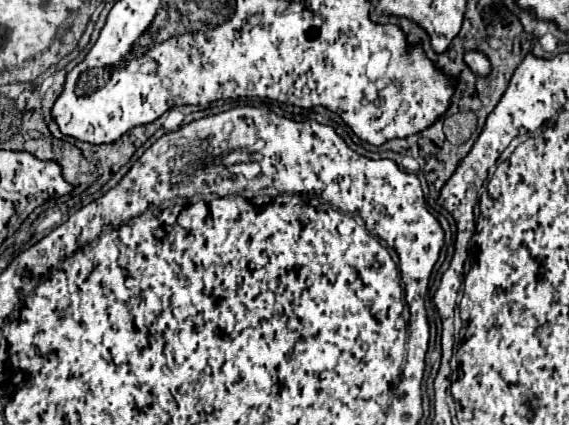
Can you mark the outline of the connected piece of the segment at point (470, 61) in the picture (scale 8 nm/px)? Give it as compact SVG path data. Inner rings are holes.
M477 50L467 52L463 60L467 60L467 66L479 77L486 77L491 72L489 59Z

